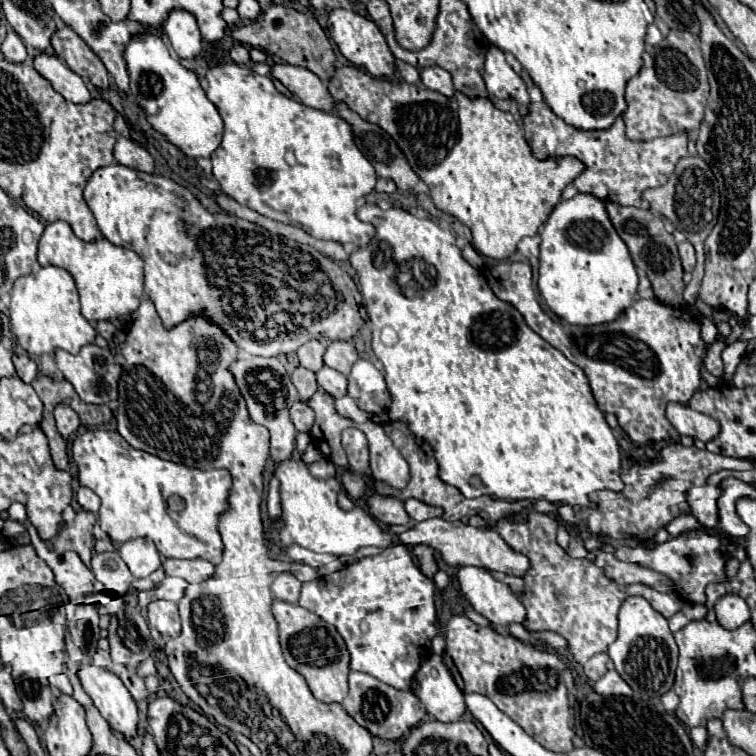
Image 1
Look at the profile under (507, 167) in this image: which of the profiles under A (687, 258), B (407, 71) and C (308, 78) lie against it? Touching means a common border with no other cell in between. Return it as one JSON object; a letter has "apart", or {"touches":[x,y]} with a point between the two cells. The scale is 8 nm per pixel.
{"A":"apart","B":{"touches":[407,81]},"C":{"touches":[330,93]}}

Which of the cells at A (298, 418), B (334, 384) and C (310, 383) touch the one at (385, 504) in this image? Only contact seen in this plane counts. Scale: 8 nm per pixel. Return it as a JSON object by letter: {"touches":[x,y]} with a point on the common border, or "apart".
{"A":"apart","B":"apart","C":"apart"}

